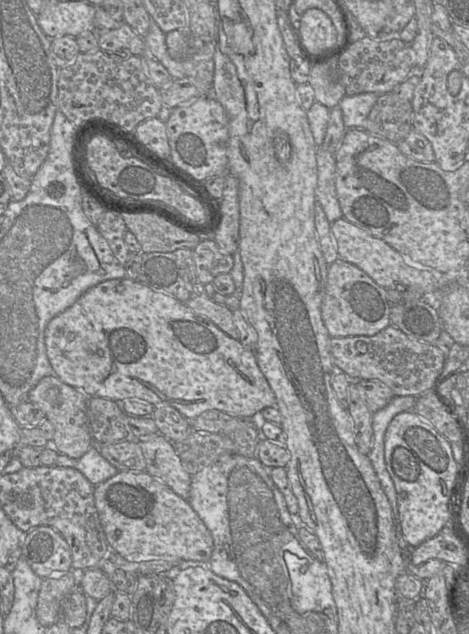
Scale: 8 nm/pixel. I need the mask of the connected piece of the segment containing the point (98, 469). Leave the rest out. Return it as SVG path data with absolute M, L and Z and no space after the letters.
M91 446L80 458L69 458L64 454L58 453L55 466L76 469L93 485L100 484L119 472L116 467L101 456L97 446Z

